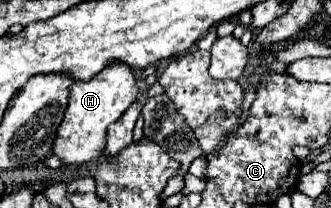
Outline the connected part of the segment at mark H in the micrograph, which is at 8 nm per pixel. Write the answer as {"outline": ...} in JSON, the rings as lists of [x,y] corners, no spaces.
{"outline":[[[112,63],[90,81],[76,81],[70,89],[70,103],[56,131],[52,153],[64,165],[84,165],[98,159],[98,151],[106,145],[106,129],[118,121],[122,113],[136,101],[138,87],[132,69],[124,63]]]}

